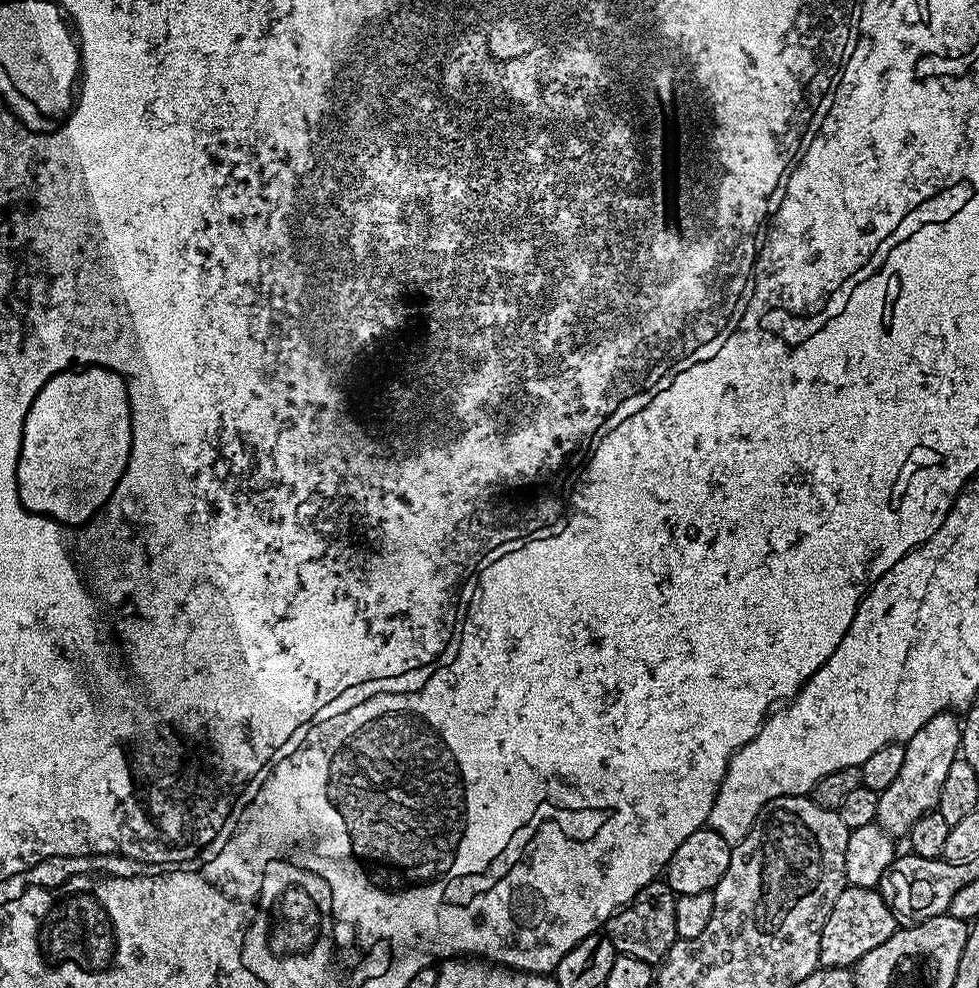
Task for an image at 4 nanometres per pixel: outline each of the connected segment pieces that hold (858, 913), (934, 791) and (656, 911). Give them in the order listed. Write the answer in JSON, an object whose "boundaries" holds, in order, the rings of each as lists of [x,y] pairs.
{"boundaries":[[[[845,887],[834,902],[820,939],[820,963],[822,968],[852,968],[874,946],[882,946],[897,930],[895,914],[886,906],[876,888]]],[[[951,711],[939,712],[934,718],[930,718],[930,722],[926,722],[926,726],[922,726],[922,730],[918,730],[918,734],[914,734],[904,744],[906,762],[902,762],[902,771],[898,773],[898,778],[894,778],[894,782],[890,782],[890,786],[886,786],[886,790],[880,793],[878,802],[876,823],[882,830],[886,830],[889,836],[907,837],[914,822],[918,822],[918,818],[922,818],[939,805],[942,785],[945,784],[946,774],[950,771],[950,762],[957,760],[962,752],[962,724],[952,716],[955,715]]],[[[663,879],[651,880],[649,884],[642,886],[642,890],[638,890],[638,894],[629,904],[625,904],[604,923],[602,931],[610,938],[610,942],[614,942],[619,955],[642,958],[642,962],[659,965],[678,939],[674,930],[676,898],[672,887]]]]}

